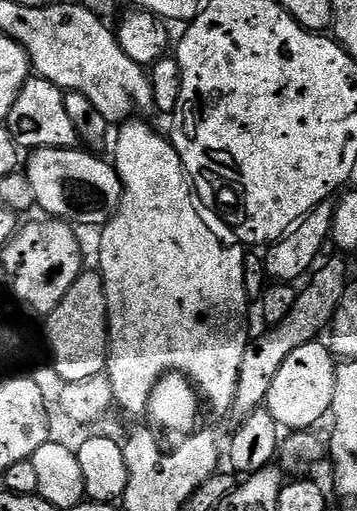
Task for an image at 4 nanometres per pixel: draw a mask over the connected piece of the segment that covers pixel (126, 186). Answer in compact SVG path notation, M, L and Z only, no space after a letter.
M127 120L117 127L118 143L114 146L114 158L112 165L118 171L122 181L122 202L118 211L111 216L110 221L101 227L102 239L98 242L98 266L106 293L108 304L107 326L110 327L110 341L106 351L106 379L112 384L112 396L115 407L126 414L147 413L149 397L153 389L164 375L170 371L183 374L193 382L197 392L204 399L205 405L214 410L229 411L234 404L236 388L240 380L240 363L244 360L244 348L250 342L252 331L250 331L250 306L251 299L246 297L245 290L245 256L247 251L241 245L225 246L216 235L210 231L210 226L198 215L199 207L196 205L196 195L192 189L192 183L186 173L184 164L176 152L173 142L169 137L157 134L146 120Z

